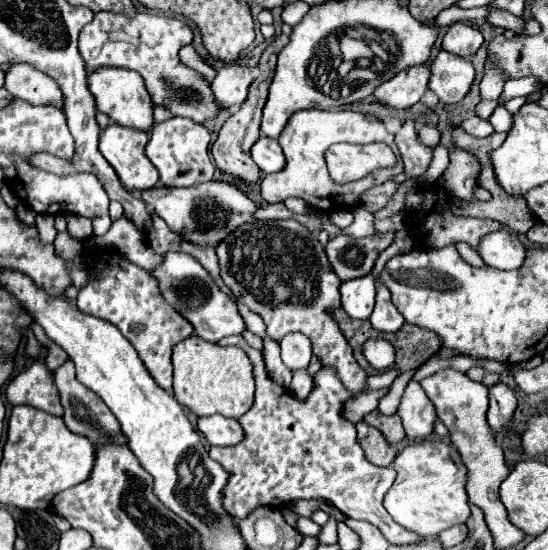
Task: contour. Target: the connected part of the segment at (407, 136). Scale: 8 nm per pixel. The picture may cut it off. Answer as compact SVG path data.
M405 120L401 130L395 134L395 144L399 146L401 158L405 162L405 172L411 178L417 178L425 172L425 166L429 166L433 150L429 146L423 146L417 140L417 132L415 132L415 122L413 120Z

